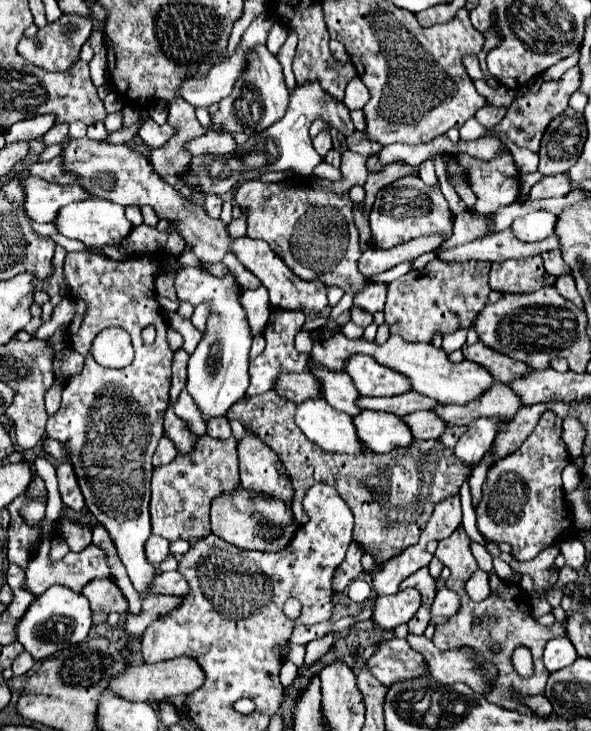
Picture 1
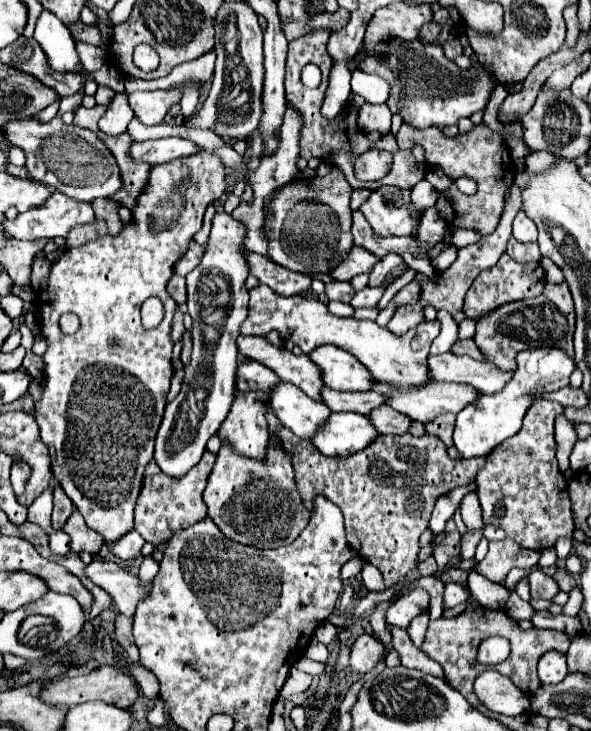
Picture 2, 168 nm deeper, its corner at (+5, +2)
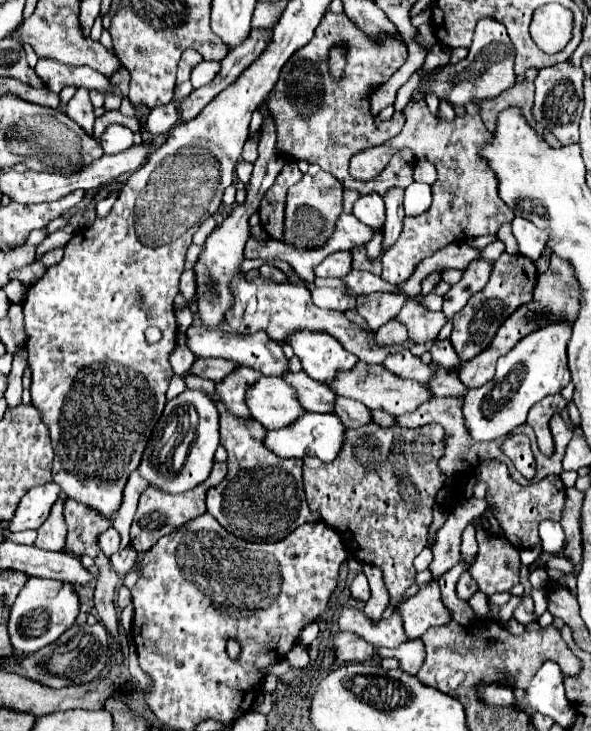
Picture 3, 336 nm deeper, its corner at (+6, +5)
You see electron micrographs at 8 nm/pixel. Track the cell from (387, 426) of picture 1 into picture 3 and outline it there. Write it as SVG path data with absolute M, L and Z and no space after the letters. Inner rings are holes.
M328 412L328 414L306 414L302 416L298 422L290 424L290 428L282 428L282 430L270 430L266 434L266 446L276 452L278 456L284 456L284 458L292 458L292 456L298 456L298 458L304 458L304 456L310 456L314 454L316 458L320 458L322 462L332 462L338 452L342 450L342 444L346 440L346 426L342 424L342 420L338 418L338 414L334 412Z

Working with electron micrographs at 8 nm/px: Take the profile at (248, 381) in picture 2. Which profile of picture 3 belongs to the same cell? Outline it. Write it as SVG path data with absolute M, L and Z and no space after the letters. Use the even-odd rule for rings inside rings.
M198 358L188 372L194 372L200 378L208 378L212 382L224 380L228 374L232 374L238 368L236 362L226 358Z

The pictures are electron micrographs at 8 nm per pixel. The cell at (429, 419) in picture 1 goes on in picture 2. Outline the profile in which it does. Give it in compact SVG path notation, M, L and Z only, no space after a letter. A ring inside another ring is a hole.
M387 405L377 407L375 411L371 411L369 419L371 419L373 427L377 427L377 431L381 435L385 435L385 433L389 433L389 435L403 435L403 433L407 433L409 423L411 423L411 419L407 419L405 415L399 415L397 411L393 411Z

